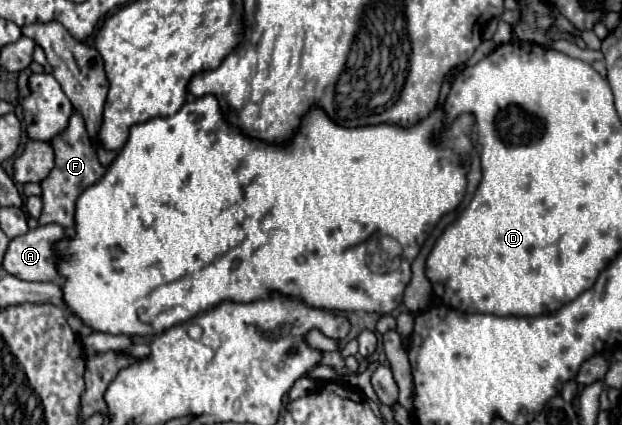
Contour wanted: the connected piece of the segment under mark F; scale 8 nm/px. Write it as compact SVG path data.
M78 111L72 113L68 127L60 135L52 137L50 145L54 149L54 169L40 183L44 209L42 209L42 215L40 215L38 223L40 225L56 223L56 225L64 227L66 231L72 231L74 229L74 203L76 203L78 195L86 187L90 187L92 183L96 183L106 173L106 169L98 163L96 147L94 147L90 135L88 135L86 123L84 123L84 119L82 119L82 115Z

